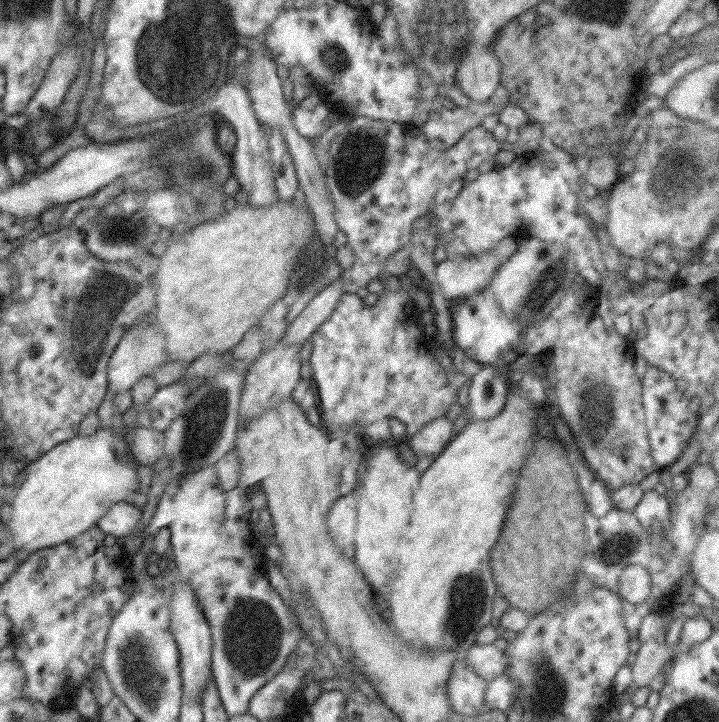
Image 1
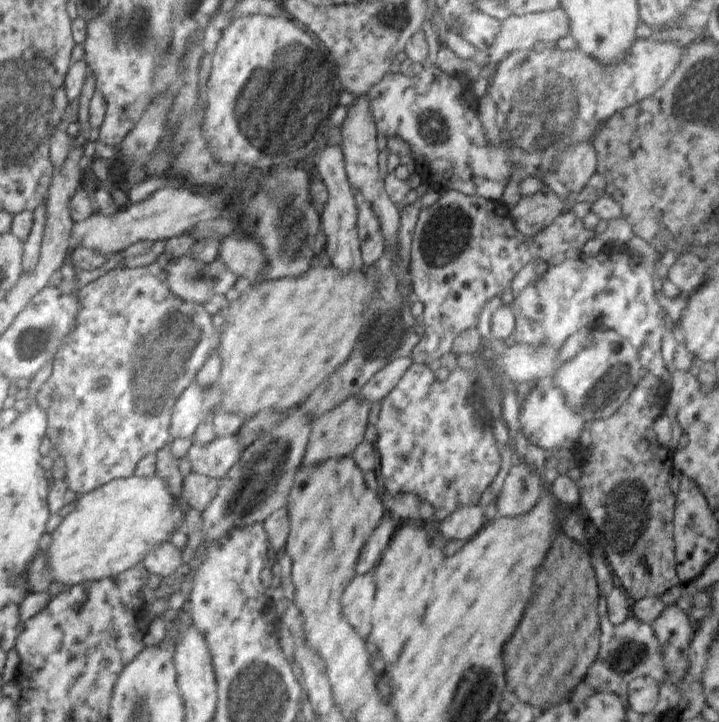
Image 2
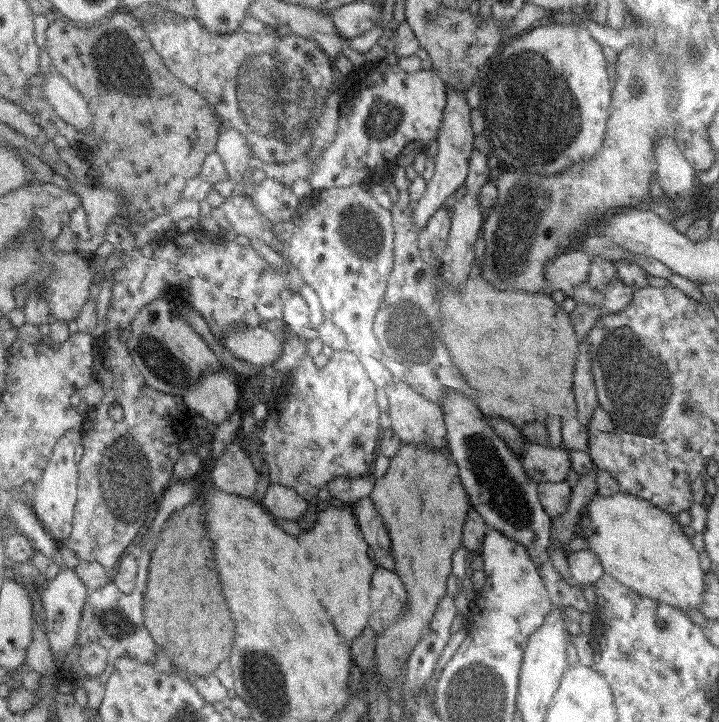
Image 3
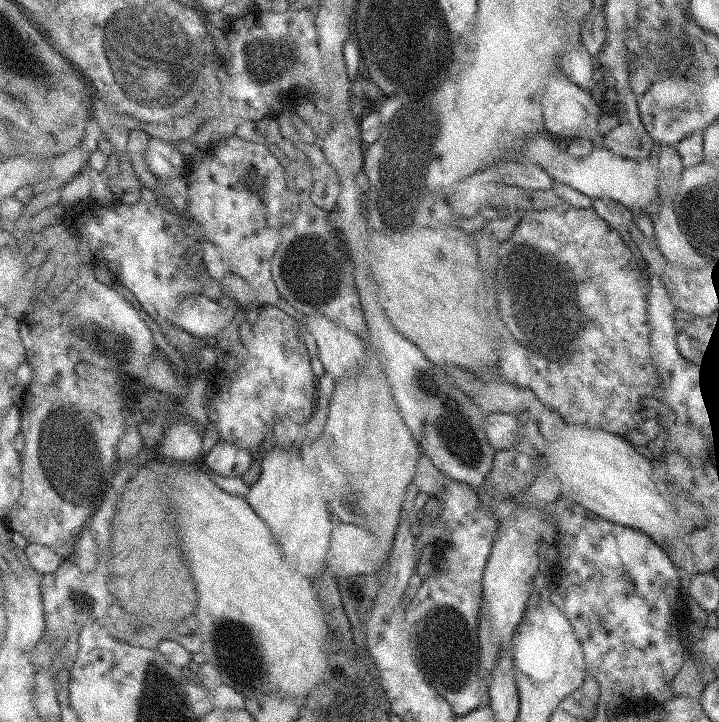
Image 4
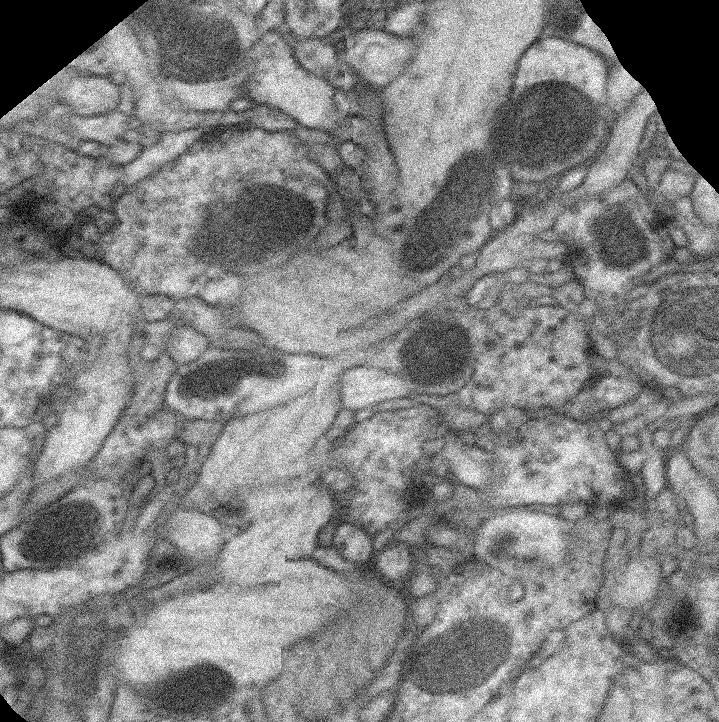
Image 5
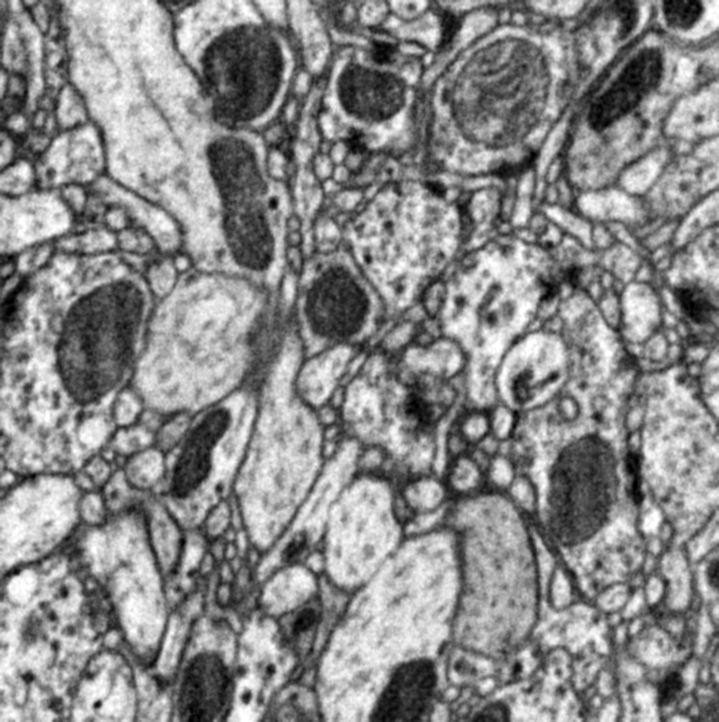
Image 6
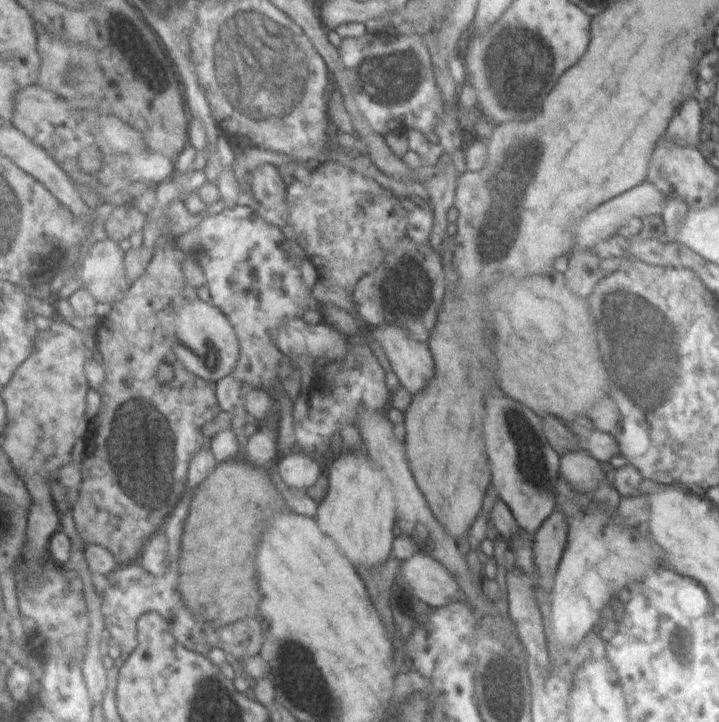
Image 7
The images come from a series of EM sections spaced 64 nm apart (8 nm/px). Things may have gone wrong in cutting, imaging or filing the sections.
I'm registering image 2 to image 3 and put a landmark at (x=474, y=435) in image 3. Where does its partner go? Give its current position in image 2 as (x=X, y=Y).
(x=280, y=435)

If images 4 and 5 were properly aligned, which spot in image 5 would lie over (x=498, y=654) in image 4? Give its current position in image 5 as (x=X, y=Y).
(x=25, y=500)

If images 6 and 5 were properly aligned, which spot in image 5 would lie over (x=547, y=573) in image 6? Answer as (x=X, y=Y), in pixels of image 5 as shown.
(x=376, y=685)

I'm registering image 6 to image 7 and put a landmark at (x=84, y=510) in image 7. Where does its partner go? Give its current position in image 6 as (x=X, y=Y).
(x=633, y=551)

